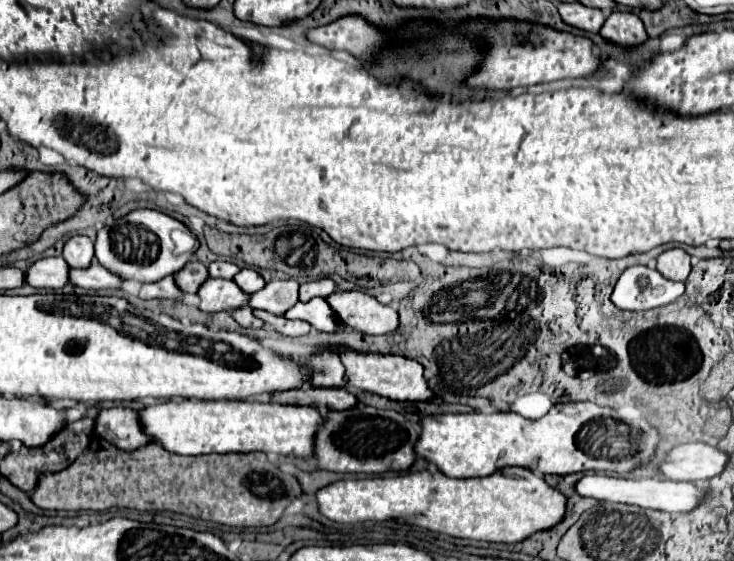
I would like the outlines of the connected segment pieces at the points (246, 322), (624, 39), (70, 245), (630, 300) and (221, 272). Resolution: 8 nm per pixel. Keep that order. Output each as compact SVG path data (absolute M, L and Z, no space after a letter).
M241 307L241 311L233 311L233 317L241 327L253 327L253 329L261 329L263 327L263 321L253 315L251 307Z
M613 11L605 19L599 33L603 37L607 37L609 41L615 41L615 43L625 45L625 47L639 45L647 39L643 21L635 13L629 13L629 11Z
M87 235L71 237L63 247L63 257L69 263L69 267L77 269L89 267L93 259L93 241Z
M635 265L619 277L611 301L623 311L647 311L673 303L683 291L683 283L669 281L655 269Z
M213 261L209 265L209 275L219 277L219 279L233 279L239 273L239 267L229 261Z

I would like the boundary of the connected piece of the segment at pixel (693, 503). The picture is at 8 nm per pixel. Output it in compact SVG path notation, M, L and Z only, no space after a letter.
M583 475L575 483L575 491L583 497L593 497L597 501L611 501L611 503L627 503L627 505L639 505L643 509L659 509L659 511L691 511L697 507L705 495L703 487L697 487L693 483L681 483L681 481L669 481L669 479L629 479L629 477L611 477L611 475Z

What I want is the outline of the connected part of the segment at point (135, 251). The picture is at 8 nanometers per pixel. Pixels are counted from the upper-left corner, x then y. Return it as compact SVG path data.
M137 209L131 211L129 215L121 217L115 221L113 227L103 227L97 233L95 239L95 257L99 259L99 263L109 269L109 271L117 271L123 279L135 279L139 283L149 283L149 281L157 281L163 279L169 273L177 273L185 267L185 263L189 261L189 255L175 255L175 243L171 241L171 231L185 231L189 233L189 229L161 213L155 209Z

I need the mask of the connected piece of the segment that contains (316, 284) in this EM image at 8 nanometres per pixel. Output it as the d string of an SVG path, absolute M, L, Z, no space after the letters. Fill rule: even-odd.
M323 277L323 279L317 279L317 281L303 283L301 291L299 291L299 301L305 303L305 301L311 301L313 297L329 297L335 291L337 291L337 283L329 277Z

